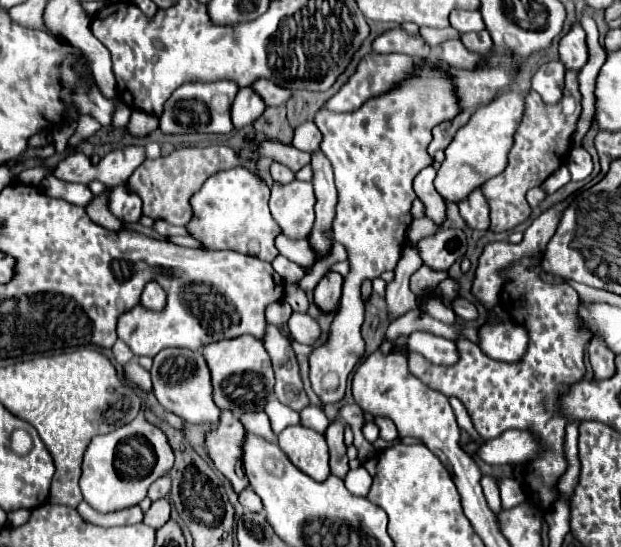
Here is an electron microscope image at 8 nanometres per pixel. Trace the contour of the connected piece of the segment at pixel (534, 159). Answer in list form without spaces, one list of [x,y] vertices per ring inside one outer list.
[[[566,73],[564,97],[556,105],[546,105],[534,91],[530,91],[524,99],[524,117],[514,133],[514,143],[508,153],[508,165],[498,175],[486,181],[480,191],[486,195],[490,207],[490,231],[500,233],[508,231],[530,217],[530,205],[526,203],[526,191],[530,187],[542,185],[570,155],[572,137],[578,125],[578,115],[582,113],[582,95],[578,91],[578,73]]]

